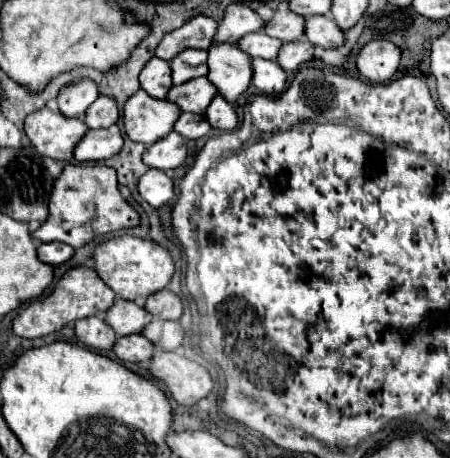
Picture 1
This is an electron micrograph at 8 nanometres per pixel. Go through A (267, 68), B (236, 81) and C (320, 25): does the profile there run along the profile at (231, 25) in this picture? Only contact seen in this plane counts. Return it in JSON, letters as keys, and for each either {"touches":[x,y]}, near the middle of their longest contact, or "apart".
{"A":"apart","B":{"touches":[224,43]},"C":"apart"}

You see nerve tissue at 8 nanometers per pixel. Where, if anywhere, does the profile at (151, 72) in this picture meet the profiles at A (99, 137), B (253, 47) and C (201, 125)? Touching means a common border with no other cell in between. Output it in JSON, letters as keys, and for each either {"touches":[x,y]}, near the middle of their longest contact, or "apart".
{"A":"apart","B":"apart","C":"apart"}

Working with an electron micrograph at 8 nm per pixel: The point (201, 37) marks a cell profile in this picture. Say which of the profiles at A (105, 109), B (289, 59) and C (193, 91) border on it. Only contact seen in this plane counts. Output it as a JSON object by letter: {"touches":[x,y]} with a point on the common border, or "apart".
{"A":"apart","B":"apart","C":"apart"}

